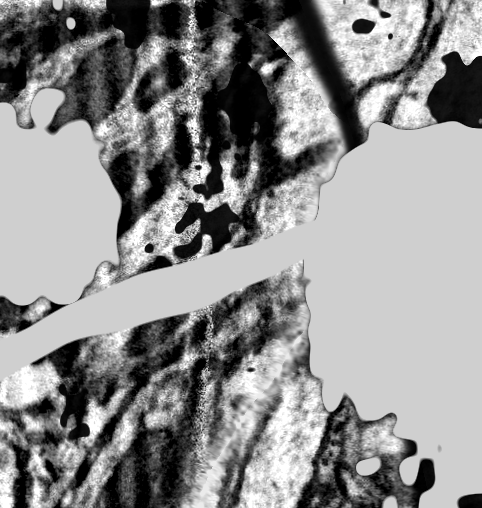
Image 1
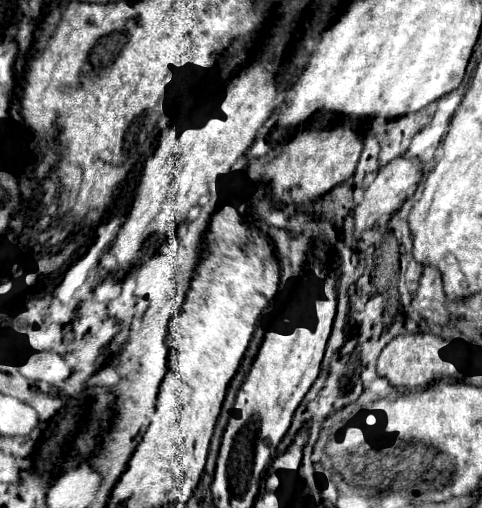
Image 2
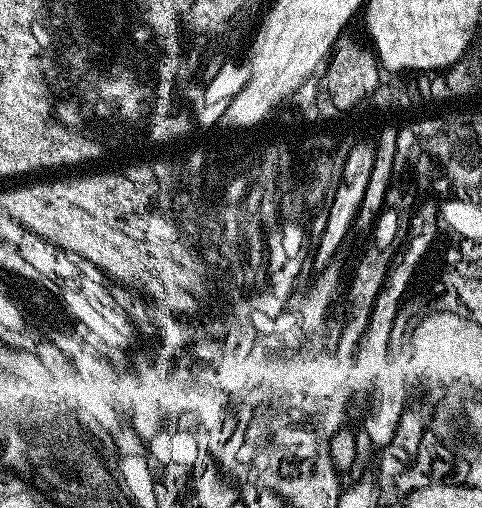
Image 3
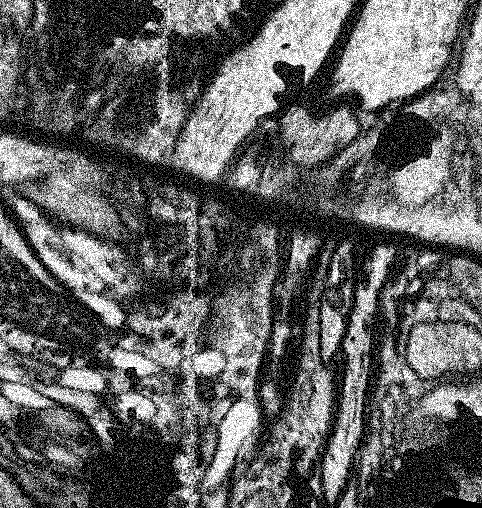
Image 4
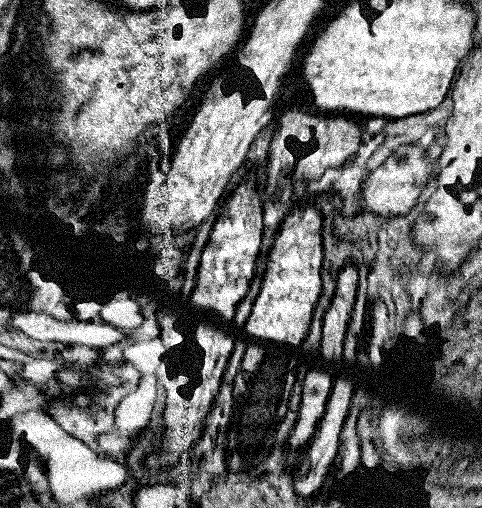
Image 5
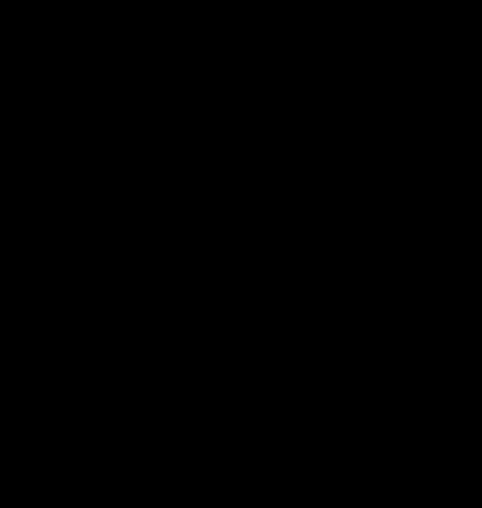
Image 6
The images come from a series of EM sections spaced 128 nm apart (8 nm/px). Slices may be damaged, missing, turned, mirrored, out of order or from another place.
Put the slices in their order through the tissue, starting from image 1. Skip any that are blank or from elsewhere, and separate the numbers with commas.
1, 2, 5, 4, 3

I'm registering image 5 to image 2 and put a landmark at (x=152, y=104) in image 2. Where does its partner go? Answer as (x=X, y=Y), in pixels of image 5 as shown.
(x=131, y=155)

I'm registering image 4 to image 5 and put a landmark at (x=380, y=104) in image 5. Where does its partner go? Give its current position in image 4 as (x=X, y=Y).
(x=372, y=113)

